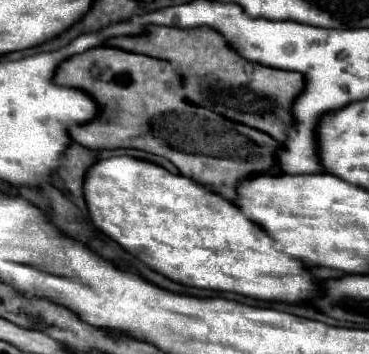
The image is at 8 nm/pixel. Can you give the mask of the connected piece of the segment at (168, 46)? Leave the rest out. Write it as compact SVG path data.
M148 25L140 35L114 37L108 39L106 45L170 61L184 81L180 93L184 93L184 99L192 105L206 107L218 115L224 115L226 119L264 131L276 141L282 141L286 137L284 131L292 125L290 107L304 87L302 75L242 59L228 47L226 39L210 27L172 29Z

